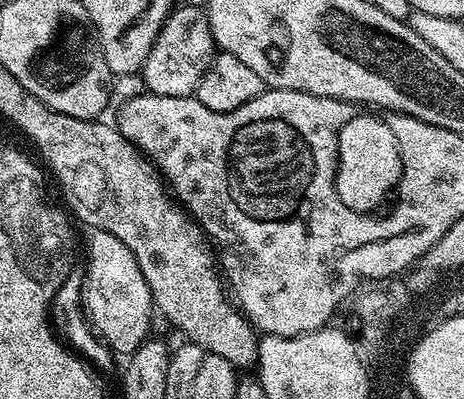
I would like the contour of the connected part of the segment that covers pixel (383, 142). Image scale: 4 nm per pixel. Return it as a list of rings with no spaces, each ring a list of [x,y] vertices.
[[[363,115],[360,121],[350,123],[342,131],[342,143],[334,151],[332,183],[336,187],[340,179],[340,193],[348,205],[366,209],[400,193],[402,189],[398,175],[404,175],[404,171],[406,171],[404,147],[394,145],[394,139],[389,137],[388,127],[383,118]]]

